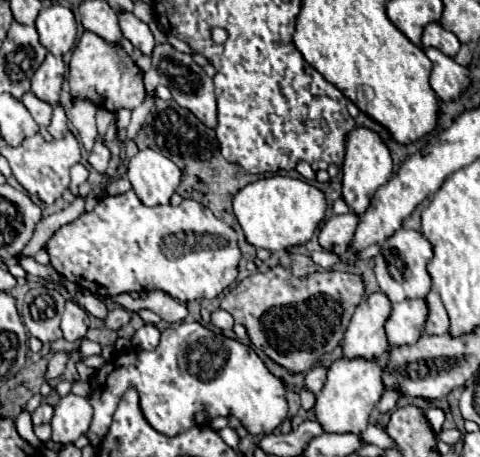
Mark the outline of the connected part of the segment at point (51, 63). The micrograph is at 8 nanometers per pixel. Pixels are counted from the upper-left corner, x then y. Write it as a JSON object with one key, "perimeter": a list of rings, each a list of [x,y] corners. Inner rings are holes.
{"perimeter":[[[47,53],[45,61],[41,63],[41,67],[35,71],[31,79],[33,95],[55,107],[59,103],[63,73],[65,73],[65,63],[59,57]]]}

